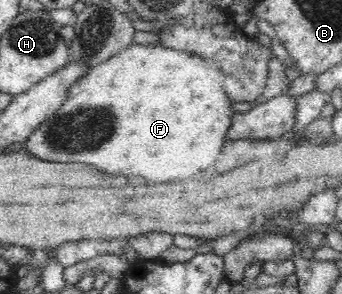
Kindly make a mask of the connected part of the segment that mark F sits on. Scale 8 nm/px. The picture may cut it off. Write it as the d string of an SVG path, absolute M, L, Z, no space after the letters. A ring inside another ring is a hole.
M131 44L124 49L118 50L109 60L92 68L90 74L76 85L76 88L70 93L69 101L44 124L41 124L31 136L25 141L25 150L31 156L39 160L49 162L83 162L83 164L91 164L97 166L103 172L109 174L141 174L141 176L165 176L167 180L173 176L193 176L195 172L213 166L225 144L229 142L229 132L233 129L233 117L238 112L235 110L235 103L228 94L226 88L226 75L221 67L212 67L208 64L208 60L203 55L189 53L189 51L175 50L173 47L164 47L163 45L140 45ZM117 130L117 136L109 136L109 132Z

